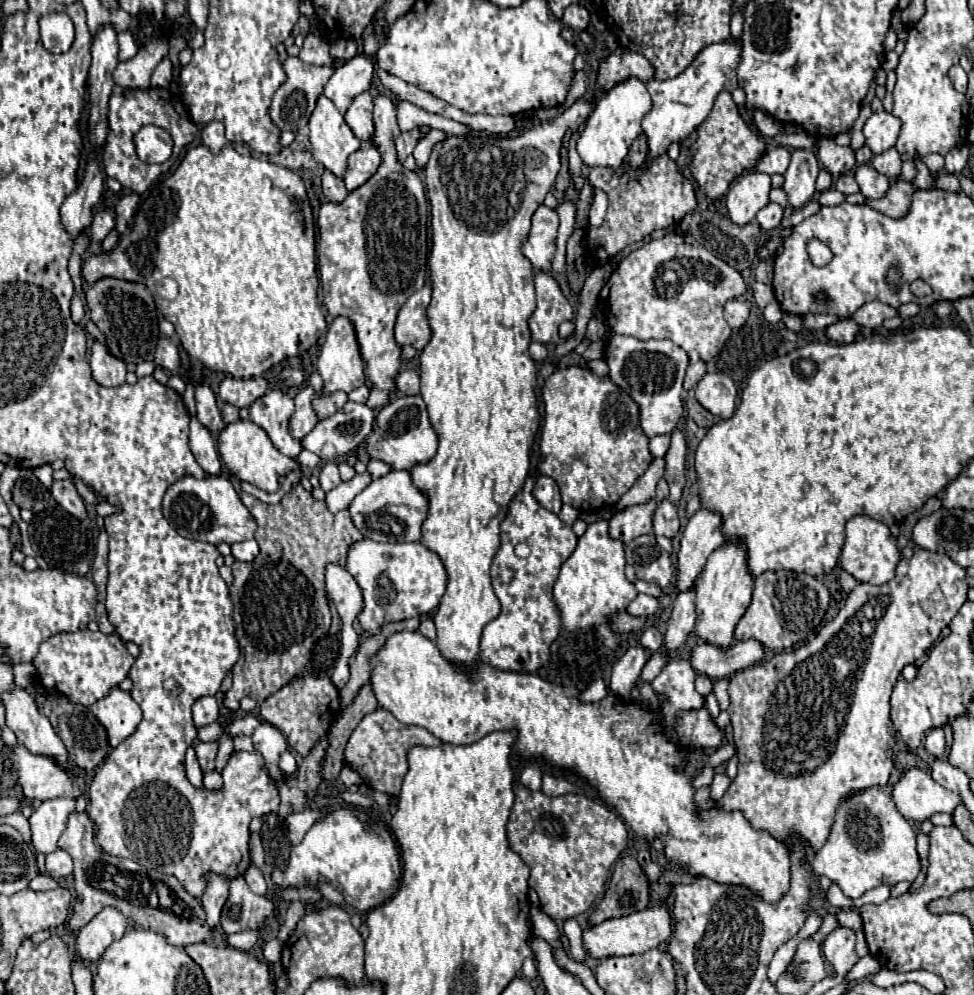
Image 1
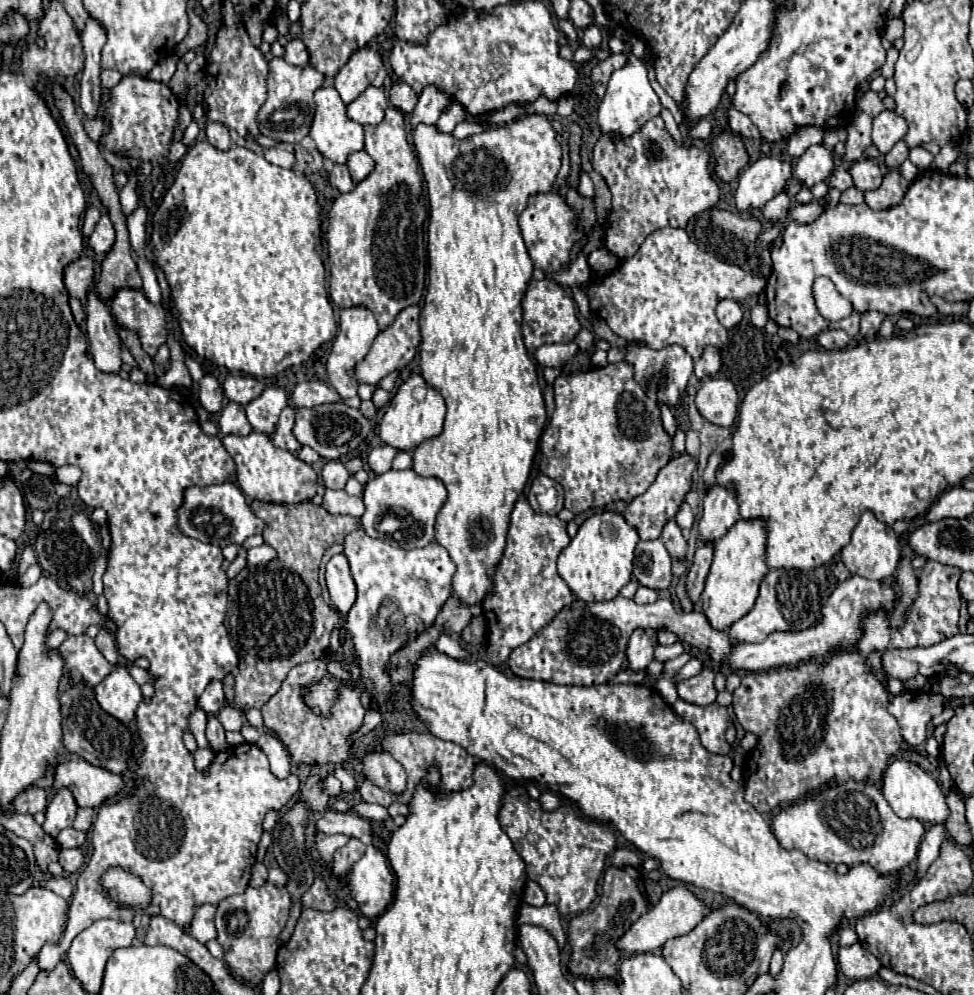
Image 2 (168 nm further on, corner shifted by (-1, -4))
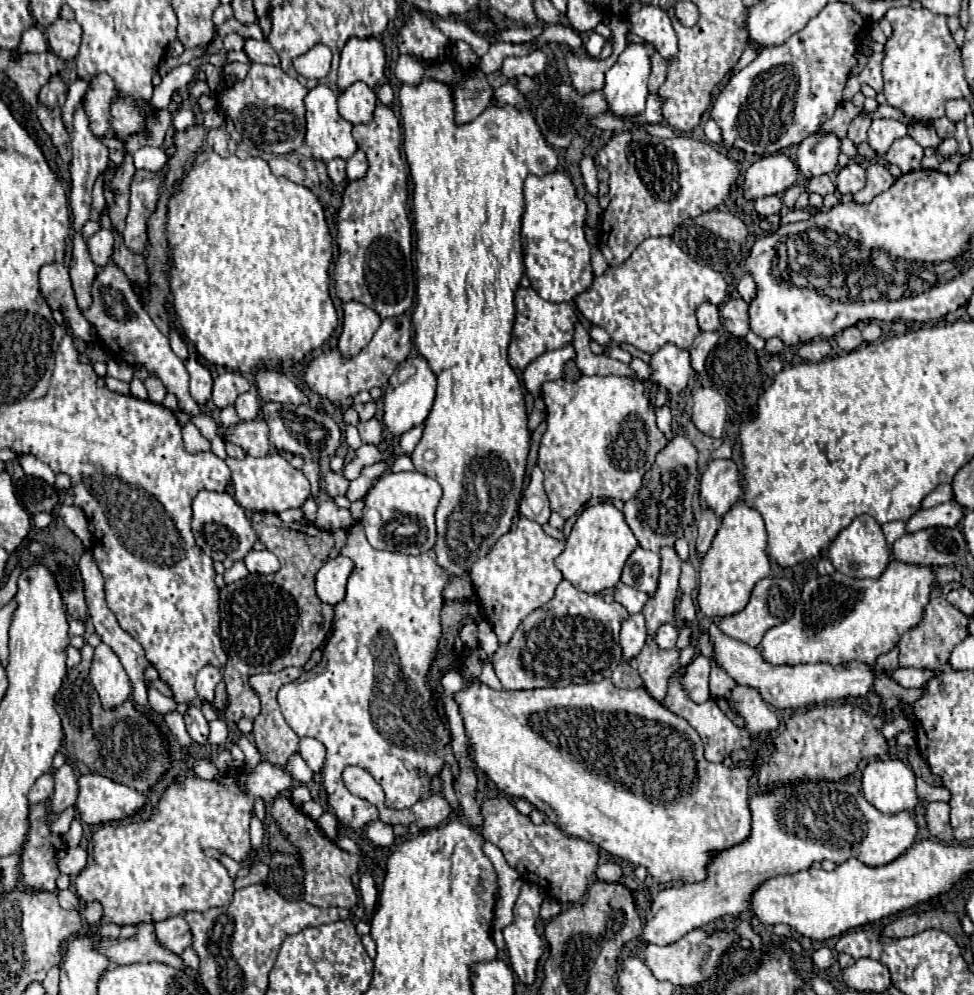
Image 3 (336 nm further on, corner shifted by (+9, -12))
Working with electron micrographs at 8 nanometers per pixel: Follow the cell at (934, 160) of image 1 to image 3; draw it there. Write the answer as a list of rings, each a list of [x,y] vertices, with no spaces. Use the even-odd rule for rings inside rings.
[[[954,138],[942,140],[942,142],[938,144],[936,152],[938,152],[942,158],[952,158],[952,156],[958,152],[958,150],[956,150],[956,140],[954,140]]]

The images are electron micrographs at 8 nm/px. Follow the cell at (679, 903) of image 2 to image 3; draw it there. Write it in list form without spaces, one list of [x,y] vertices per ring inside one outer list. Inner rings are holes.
[[[850,782],[782,784],[768,794],[752,796],[750,810],[750,838],[740,846],[732,846],[732,850],[716,854],[704,882],[674,884],[654,898],[638,938],[640,944],[674,944],[684,934],[726,914],[736,916],[744,912],[752,890],[770,876],[808,870],[814,862],[822,860],[842,864],[854,856],[872,868],[886,866],[902,856],[916,840],[916,822],[908,812],[894,816],[882,814]],[[818,840],[824,840],[824,844]]]

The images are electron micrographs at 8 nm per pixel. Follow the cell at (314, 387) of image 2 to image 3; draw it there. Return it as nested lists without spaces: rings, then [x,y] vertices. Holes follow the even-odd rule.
[[[258,370],[256,372],[256,386],[258,396],[266,402],[284,402],[284,404],[308,404],[308,396],[284,374],[274,370]]]

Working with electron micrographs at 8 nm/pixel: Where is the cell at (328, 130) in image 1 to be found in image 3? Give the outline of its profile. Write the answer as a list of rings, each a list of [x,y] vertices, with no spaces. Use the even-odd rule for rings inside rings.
[[[316,86],[308,92],[304,104],[306,104],[306,144],[312,148],[312,156],[322,162],[330,162],[332,158],[350,158],[358,146],[352,138],[352,124],[344,122],[338,114],[336,104],[338,94],[330,90],[328,86]]]

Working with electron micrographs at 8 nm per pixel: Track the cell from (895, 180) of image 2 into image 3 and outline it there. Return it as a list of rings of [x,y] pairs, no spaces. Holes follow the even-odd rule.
[[[870,164],[866,170],[866,188],[854,194],[854,202],[870,204],[878,194],[886,192],[894,184],[894,176],[882,164]]]

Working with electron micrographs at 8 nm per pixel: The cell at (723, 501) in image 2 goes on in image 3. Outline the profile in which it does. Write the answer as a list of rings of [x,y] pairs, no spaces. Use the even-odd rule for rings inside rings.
[[[714,460],[700,480],[700,502],[718,518],[740,500],[740,472],[732,460]]]

